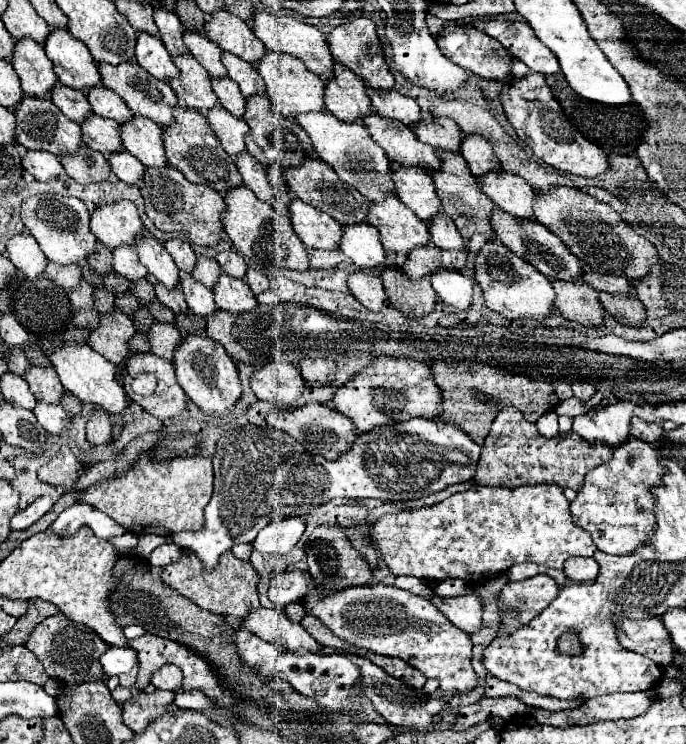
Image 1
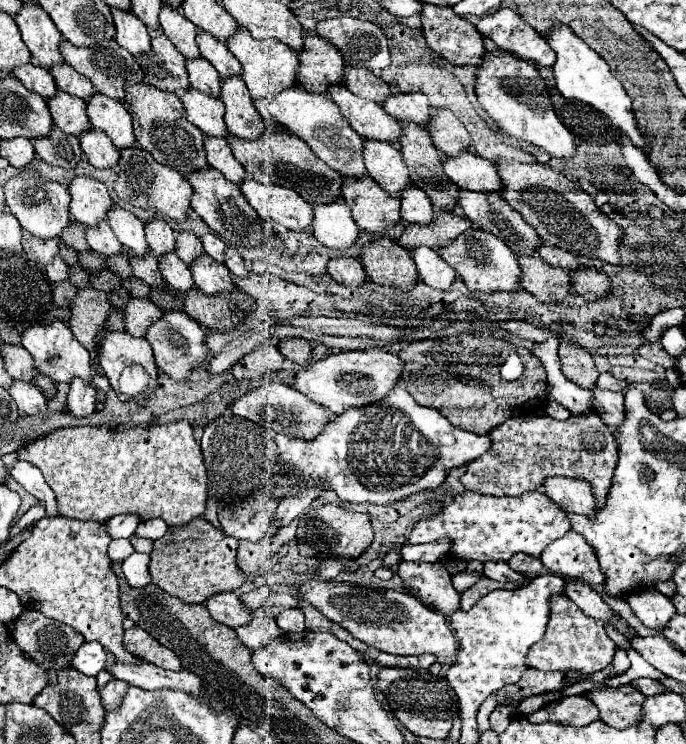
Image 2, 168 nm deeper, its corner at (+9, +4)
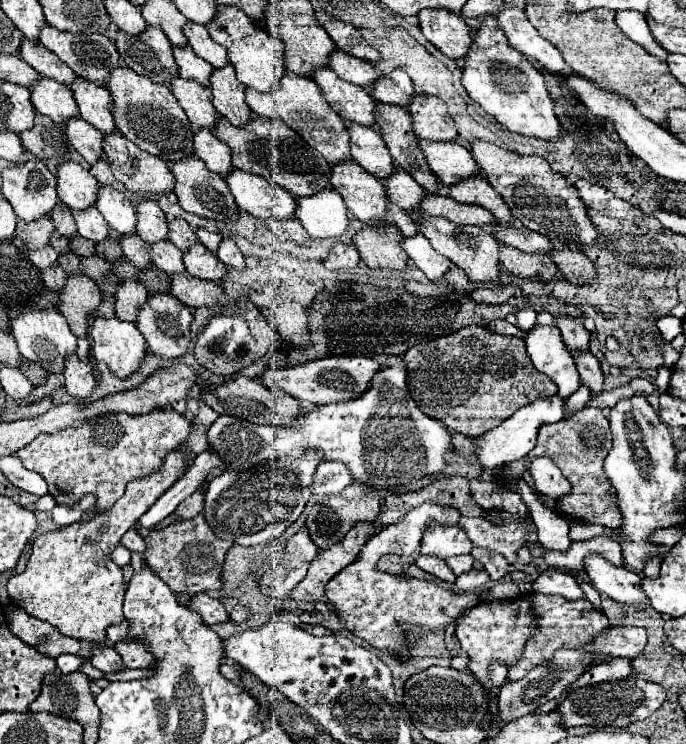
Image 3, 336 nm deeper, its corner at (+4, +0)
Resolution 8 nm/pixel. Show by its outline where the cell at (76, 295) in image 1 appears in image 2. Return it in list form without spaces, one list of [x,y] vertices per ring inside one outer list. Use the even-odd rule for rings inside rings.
[[[57,257],[55,263],[47,267],[47,275],[49,275],[51,283],[59,285],[59,283],[63,283],[63,281],[69,279],[69,267],[67,267],[67,263],[61,257]]]

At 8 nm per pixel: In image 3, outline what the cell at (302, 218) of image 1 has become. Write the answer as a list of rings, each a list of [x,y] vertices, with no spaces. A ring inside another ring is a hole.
[[[232,169],[226,175],[226,183],[236,205],[252,217],[288,219],[294,215],[294,197],[286,189],[268,183],[264,177]]]

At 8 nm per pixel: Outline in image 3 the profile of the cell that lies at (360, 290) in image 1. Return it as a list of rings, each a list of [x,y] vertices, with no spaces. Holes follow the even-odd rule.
[[[334,243],[330,249],[330,255],[322,263],[326,269],[338,271],[338,269],[346,269],[346,267],[356,267],[360,263],[360,255],[354,245]]]

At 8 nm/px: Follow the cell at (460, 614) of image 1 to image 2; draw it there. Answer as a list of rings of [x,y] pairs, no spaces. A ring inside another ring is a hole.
[[[403,561],[397,569],[409,595],[433,611],[451,617],[459,611],[459,593],[451,585],[451,574],[443,562],[411,563]]]

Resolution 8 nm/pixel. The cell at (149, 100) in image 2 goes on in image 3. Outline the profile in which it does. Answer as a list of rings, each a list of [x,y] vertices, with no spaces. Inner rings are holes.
[[[112,67],[106,89],[112,97],[110,111],[114,115],[114,123],[118,131],[132,143],[136,143],[150,155],[160,157],[162,161],[174,161],[186,155],[194,155],[194,131],[190,129],[190,121],[186,119],[184,109],[178,105],[178,99],[172,95],[166,83],[152,83],[148,77],[142,77],[128,67]]]

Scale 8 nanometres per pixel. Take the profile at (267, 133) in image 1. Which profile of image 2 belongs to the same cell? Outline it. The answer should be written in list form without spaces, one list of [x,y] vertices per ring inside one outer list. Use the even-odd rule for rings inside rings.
[[[229,77],[223,81],[221,101],[225,103],[225,123],[231,135],[245,141],[255,141],[267,131],[277,131],[277,127],[267,127],[263,123],[263,117],[253,105],[249,89],[241,77]]]

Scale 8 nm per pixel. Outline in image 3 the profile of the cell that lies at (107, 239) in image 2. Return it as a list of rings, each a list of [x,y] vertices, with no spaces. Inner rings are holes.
[[[94,205],[84,209],[84,211],[72,211],[72,215],[76,221],[78,233],[82,237],[92,239],[94,243],[108,237],[108,223],[106,223],[106,219],[102,219],[100,211]]]

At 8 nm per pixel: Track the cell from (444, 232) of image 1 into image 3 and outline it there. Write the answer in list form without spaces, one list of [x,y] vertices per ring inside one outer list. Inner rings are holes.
[[[394,165],[394,175],[384,179],[386,185],[386,195],[392,205],[398,205],[404,211],[418,209],[422,201],[422,187],[412,179],[410,173]]]

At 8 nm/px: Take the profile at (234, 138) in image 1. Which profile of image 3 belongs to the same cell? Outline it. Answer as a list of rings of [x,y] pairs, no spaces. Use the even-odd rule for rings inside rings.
[[[174,77],[170,81],[170,89],[180,101],[182,109],[186,111],[194,127],[206,127],[206,129],[214,127],[218,113],[214,111],[214,105],[210,103],[210,89],[206,85],[200,85],[192,79]]]

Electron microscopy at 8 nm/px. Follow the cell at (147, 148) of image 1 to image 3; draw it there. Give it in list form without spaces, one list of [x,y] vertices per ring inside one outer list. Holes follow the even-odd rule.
[[[76,77],[68,87],[74,95],[80,117],[84,121],[94,125],[102,133],[114,133],[116,131],[112,111],[108,109],[110,93],[106,91],[106,87],[100,87],[96,83],[88,83],[86,79],[80,79],[80,77]]]

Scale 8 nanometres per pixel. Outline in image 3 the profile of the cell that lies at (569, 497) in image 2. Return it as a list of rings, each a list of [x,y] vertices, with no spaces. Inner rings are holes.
[[[536,457],[526,465],[526,469],[532,475],[534,485],[540,493],[544,493],[552,499],[560,499],[566,493],[570,493],[568,479],[562,475],[562,471],[558,469],[558,465],[552,459]]]

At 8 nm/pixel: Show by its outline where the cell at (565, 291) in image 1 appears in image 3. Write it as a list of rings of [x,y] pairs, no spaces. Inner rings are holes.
[[[500,245],[498,261],[502,267],[518,277],[540,277],[540,279],[554,279],[558,277],[558,267],[552,263],[548,255],[538,253],[524,253],[508,245]]]

